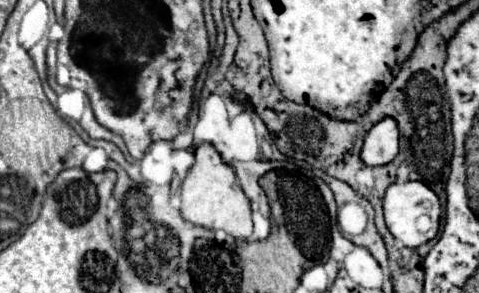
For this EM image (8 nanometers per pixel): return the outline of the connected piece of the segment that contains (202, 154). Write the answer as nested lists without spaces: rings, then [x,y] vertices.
[[[199,145],[195,149],[195,165],[189,169],[187,177],[181,183],[181,215],[185,221],[205,229],[223,229],[235,239],[247,241],[253,231],[251,207],[241,185],[237,183],[235,171],[223,163],[221,155],[213,145]]]

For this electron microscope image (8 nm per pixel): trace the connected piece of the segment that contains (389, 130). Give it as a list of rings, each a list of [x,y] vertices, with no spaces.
[[[387,117],[367,133],[359,157],[365,165],[379,167],[391,163],[397,157],[397,153],[399,153],[399,129],[395,121]]]

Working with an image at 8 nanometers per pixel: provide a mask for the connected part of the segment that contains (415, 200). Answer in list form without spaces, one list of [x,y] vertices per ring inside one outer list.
[[[407,181],[407,183],[393,183],[387,187],[383,195],[383,215],[387,229],[395,239],[399,239],[405,247],[417,249],[419,245],[427,243],[437,235],[439,229],[439,215],[441,205],[437,195],[419,181]]]

